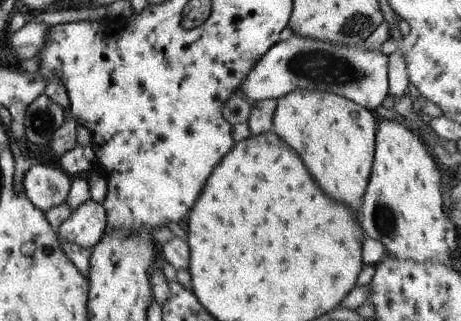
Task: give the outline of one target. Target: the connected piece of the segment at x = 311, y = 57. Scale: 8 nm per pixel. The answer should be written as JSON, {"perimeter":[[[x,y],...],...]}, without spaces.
{"perimeter":[[[292,33],[285,40],[279,40],[274,46],[271,46],[258,59],[258,62],[250,69],[250,72],[242,81],[239,87],[240,91],[244,92],[249,102],[264,99],[276,100],[286,93],[292,92],[294,89],[326,91],[327,93],[343,96],[367,108],[369,111],[374,112],[376,106],[379,106],[387,95],[388,46],[386,46],[386,49],[383,49],[383,45],[379,45],[376,48],[368,48],[363,42],[364,41],[360,41],[350,46],[339,45],[329,43],[328,41],[299,37]]]}

